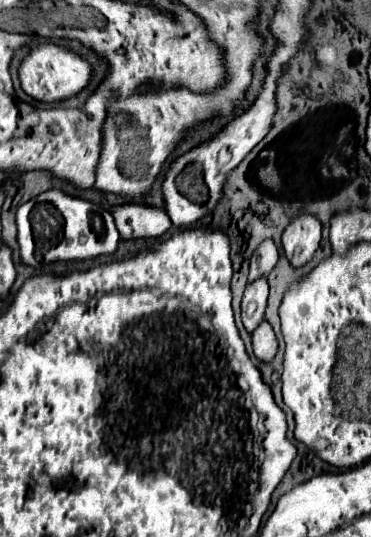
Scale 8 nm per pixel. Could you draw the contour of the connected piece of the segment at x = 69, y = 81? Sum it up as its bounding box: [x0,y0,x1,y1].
[20,44,92,102]

